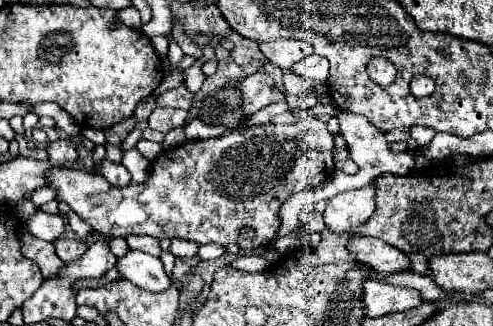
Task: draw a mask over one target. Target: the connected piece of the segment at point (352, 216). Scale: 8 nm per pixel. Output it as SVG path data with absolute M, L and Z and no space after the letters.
M376 182L358 190L336 194L334 200L326 202L326 210L324 210L326 226L332 232L340 234L352 230L354 226L364 224L376 210L374 192L376 192Z

